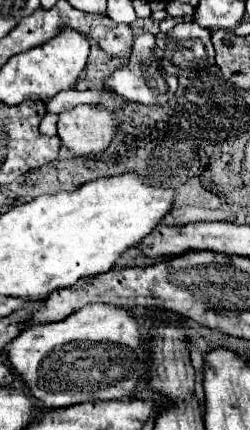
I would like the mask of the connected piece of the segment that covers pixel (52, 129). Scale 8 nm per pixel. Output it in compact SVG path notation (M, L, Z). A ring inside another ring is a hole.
M51 113L45 115L45 119L41 121L41 133L49 137L57 135L57 115L51 115Z

